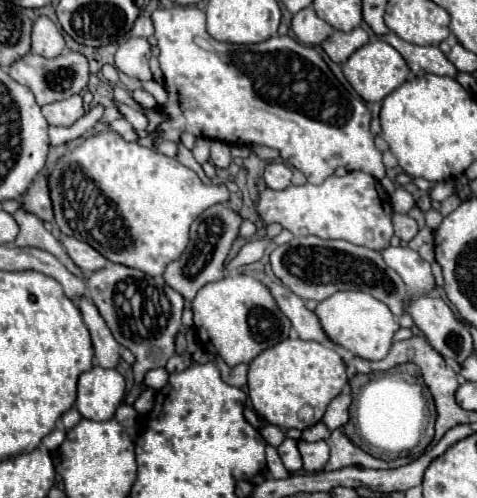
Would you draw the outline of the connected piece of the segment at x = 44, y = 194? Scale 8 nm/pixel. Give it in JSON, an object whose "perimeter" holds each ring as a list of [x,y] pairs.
{"perimeter":[[[39,173],[21,199],[21,209],[37,215],[41,221],[53,221],[53,207],[47,189],[47,173]]]}

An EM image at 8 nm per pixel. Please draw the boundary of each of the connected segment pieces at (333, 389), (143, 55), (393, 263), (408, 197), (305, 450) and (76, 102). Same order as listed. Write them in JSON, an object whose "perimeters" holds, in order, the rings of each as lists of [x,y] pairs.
{"perimeters":[[[[285,339],[261,351],[251,363],[247,373],[249,400],[253,409],[271,425],[279,429],[307,429],[321,421],[327,405],[335,399],[347,383],[345,363],[341,355],[323,343]]],[[[131,37],[127,39],[115,53],[115,67],[129,77],[137,77],[141,81],[153,79],[149,71],[149,41],[145,37]]],[[[389,245],[387,249],[381,249],[381,257],[393,271],[399,273],[411,295],[429,293],[435,287],[431,265],[423,261],[417,255],[417,251],[401,245],[399,247]]],[[[397,187],[395,193],[391,195],[391,205],[393,205],[393,211],[407,213],[415,205],[415,199],[413,199],[413,195],[409,191],[405,191],[403,187]]],[[[299,439],[297,447],[299,447],[299,453],[303,457],[303,469],[307,469],[311,473],[321,471],[325,467],[325,463],[329,461],[329,447],[325,441],[309,443],[309,441]]],[[[73,95],[69,99],[43,105],[41,111],[43,111],[43,117],[47,119],[49,125],[59,125],[59,127],[73,125],[85,113],[83,111],[83,99],[81,99],[81,95]]]]}

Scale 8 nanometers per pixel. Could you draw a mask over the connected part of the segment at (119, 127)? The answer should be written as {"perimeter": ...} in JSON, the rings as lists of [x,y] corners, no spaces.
{"perimeter":[[[115,119],[115,121],[111,123],[111,129],[117,131],[117,133],[119,133],[121,137],[125,137],[127,141],[137,141],[137,135],[135,135],[133,127],[131,127],[125,119]]]}

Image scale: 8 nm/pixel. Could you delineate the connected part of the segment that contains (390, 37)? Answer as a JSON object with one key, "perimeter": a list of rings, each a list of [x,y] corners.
{"perimeter":[[[387,33],[387,35],[377,35],[381,39],[385,39],[389,45],[393,45],[407,61],[409,69],[419,77],[421,69],[425,73],[433,73],[433,75],[447,75],[447,77],[455,77],[457,69],[453,67],[453,63],[441,53],[439,47],[419,47],[413,43],[407,43],[403,39],[399,39],[395,33]]]}

